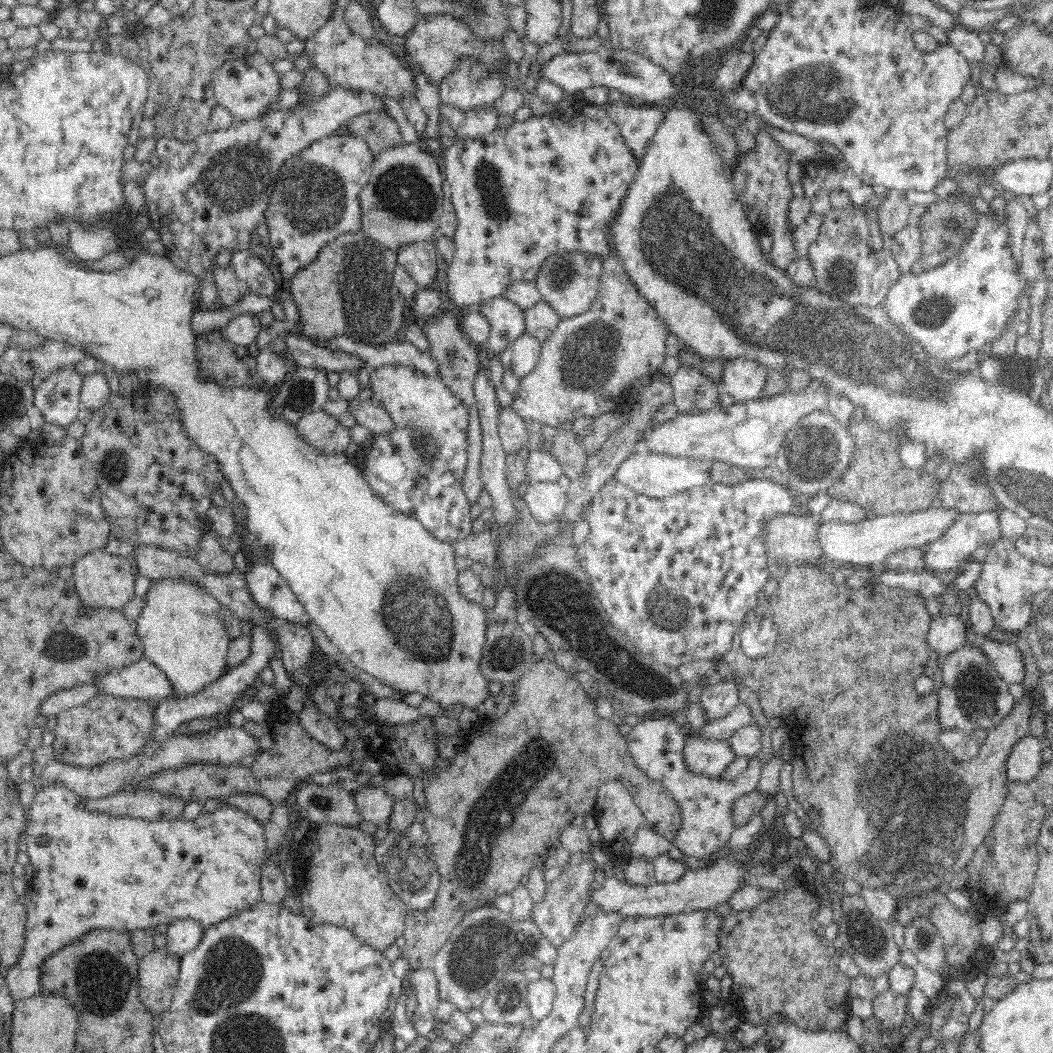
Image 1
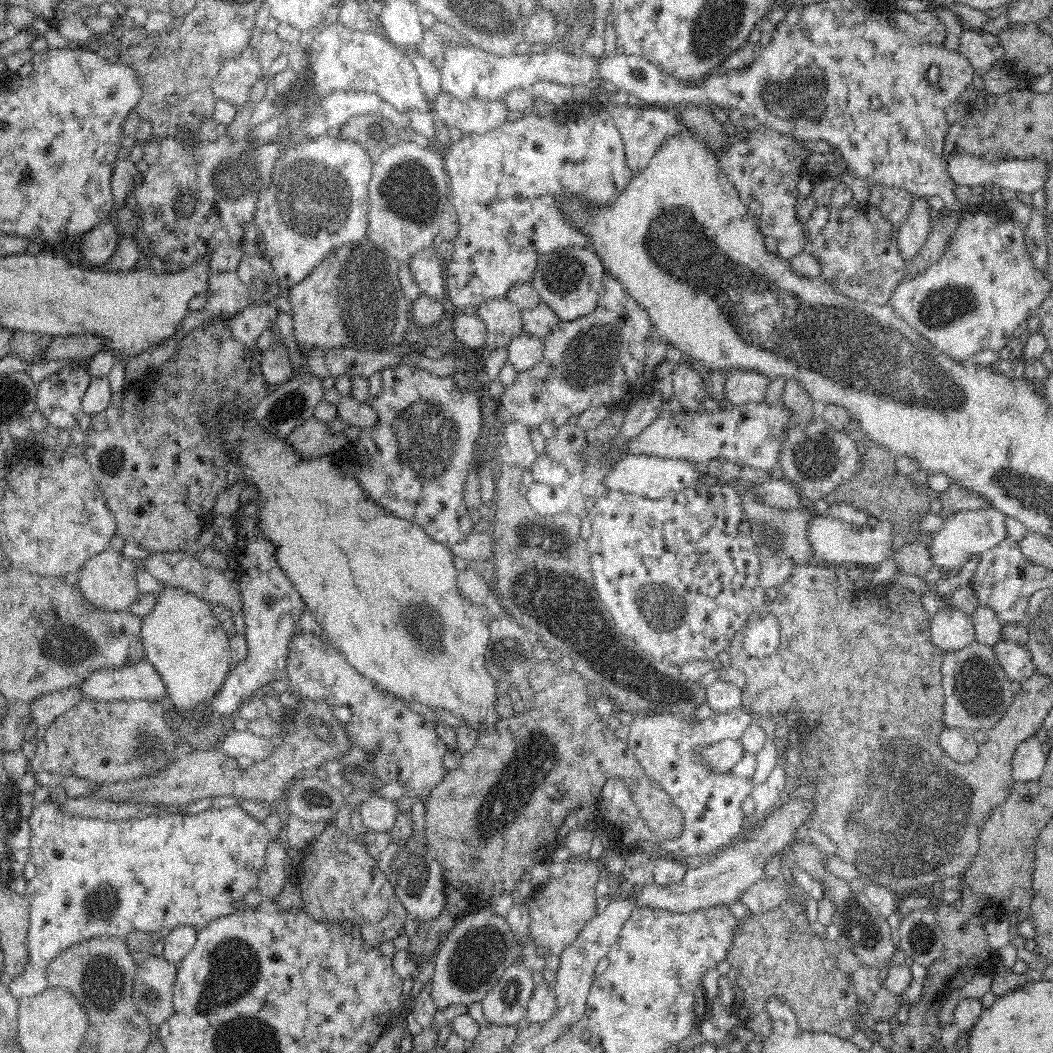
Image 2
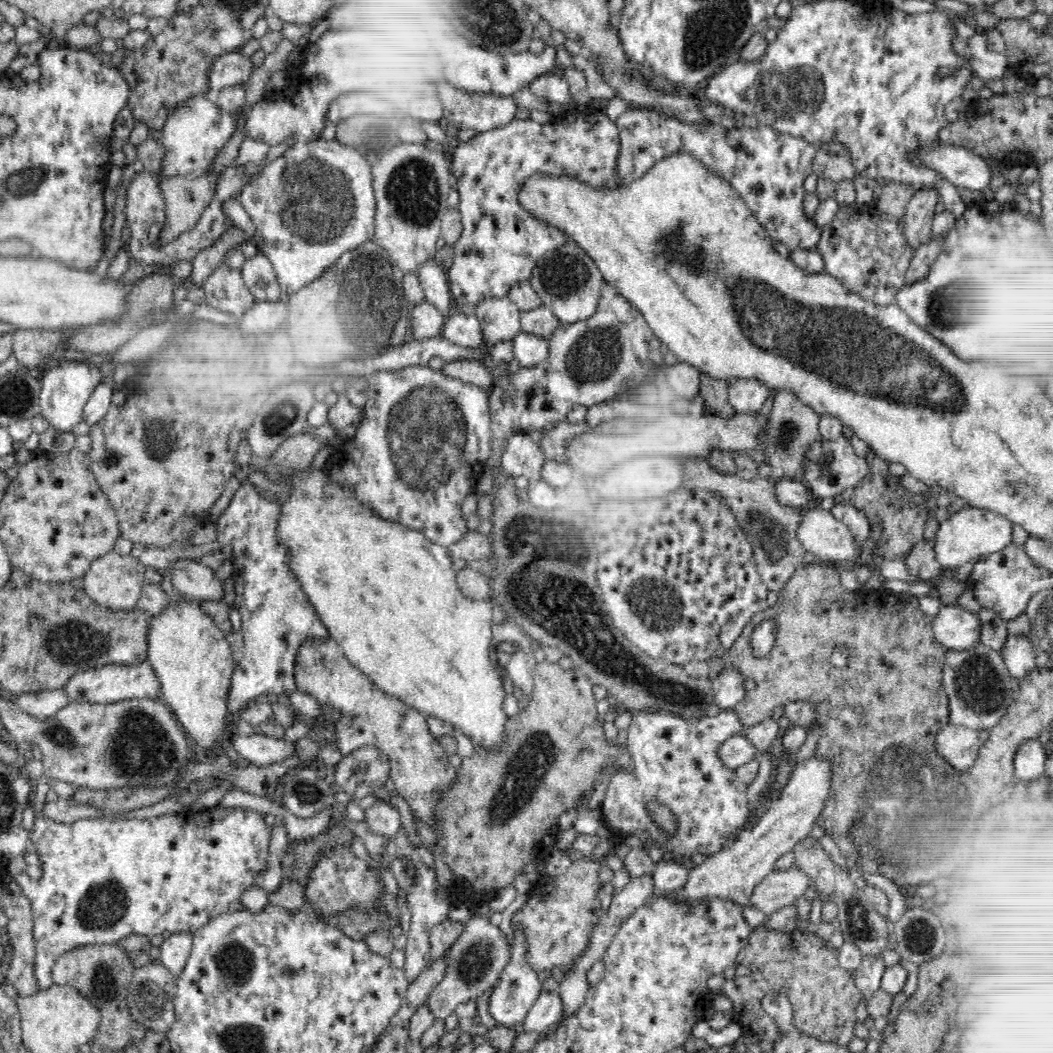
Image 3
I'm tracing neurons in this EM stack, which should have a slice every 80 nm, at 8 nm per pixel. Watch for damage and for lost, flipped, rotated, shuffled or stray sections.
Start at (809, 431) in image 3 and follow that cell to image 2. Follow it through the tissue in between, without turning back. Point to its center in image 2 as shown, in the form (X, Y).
(796, 396)

